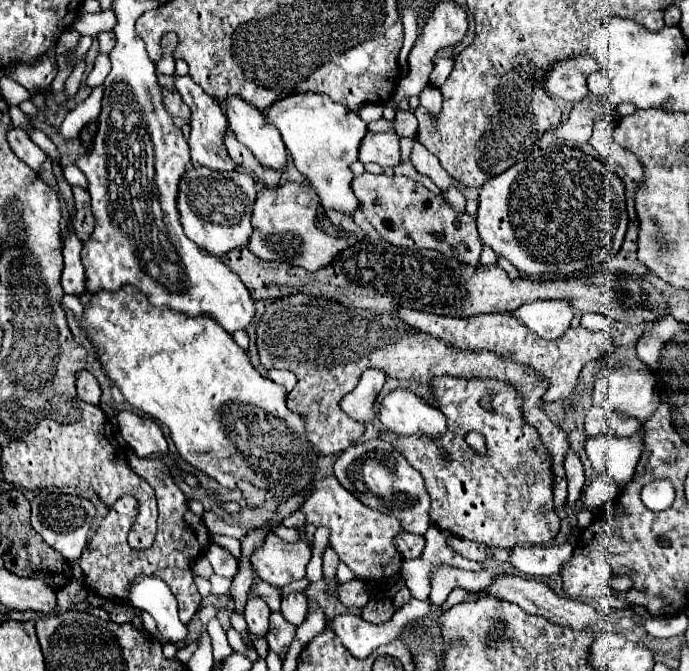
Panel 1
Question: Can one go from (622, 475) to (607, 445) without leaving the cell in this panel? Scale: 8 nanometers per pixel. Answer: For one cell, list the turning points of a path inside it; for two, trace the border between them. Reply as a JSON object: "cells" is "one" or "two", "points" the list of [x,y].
{"cells":"one","points":[[618,458]]}

